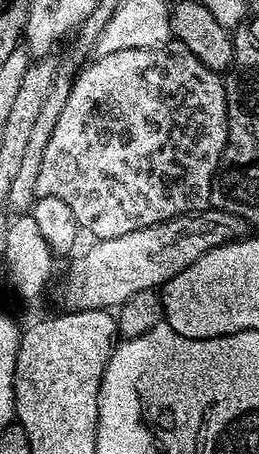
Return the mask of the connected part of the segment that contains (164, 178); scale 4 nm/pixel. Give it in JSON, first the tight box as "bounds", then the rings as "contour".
{"bounds":[36,45,226,240],"contour":[[[181,45],[149,47],[148,49],[120,49],[116,53],[91,58],[77,72],[72,89],[68,93],[68,102],[64,104],[64,109],[56,120],[56,129],[52,129],[52,133],[48,137],[48,145],[44,145],[40,174],[36,177],[36,196],[60,197],[60,201],[65,201],[72,208],[72,213],[76,213],[79,228],[85,234],[87,231],[88,234],[94,235],[90,237],[95,240],[124,237],[124,233],[132,233],[141,227],[167,223],[178,215],[207,210],[210,207],[210,190],[214,180],[214,170],[218,168],[224,148],[226,148],[226,84],[219,72],[205,67],[193,53]]]}

